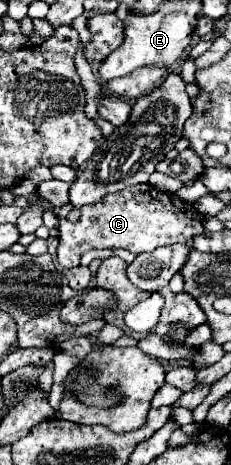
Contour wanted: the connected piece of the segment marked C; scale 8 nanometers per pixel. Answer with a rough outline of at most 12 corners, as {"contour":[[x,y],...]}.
{"contour":[[135,184],[57,212],[59,264],[91,248],[133,254],[205,232],[193,204]]}

